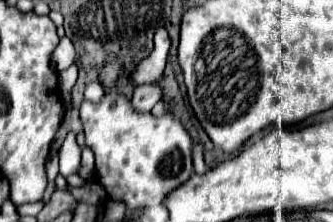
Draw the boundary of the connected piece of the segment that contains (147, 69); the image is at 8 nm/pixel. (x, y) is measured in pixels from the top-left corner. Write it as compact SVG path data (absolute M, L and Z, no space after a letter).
M165 27L157 29L155 33L155 49L153 53L139 63L137 71L133 73L133 81L137 85L145 85L145 83L159 83L163 77L163 69L165 69L165 61L169 55L169 33Z

